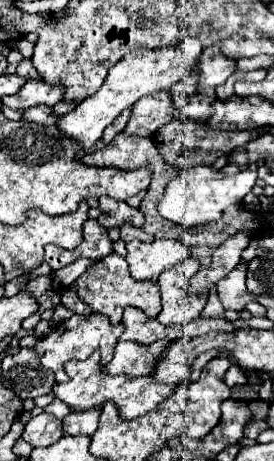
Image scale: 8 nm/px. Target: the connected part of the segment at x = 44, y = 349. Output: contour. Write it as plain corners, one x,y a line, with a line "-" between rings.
91,312
91,314
87,314
87,316
75,314
75,316
71,316
69,320
57,324
47,336
43,336
43,338
35,344
35,350
37,350
39,358
41,358
41,364
43,364
45,368
49,368
49,370
55,372
57,382
65,382
67,376
65,376
63,366
65,366
67,360
73,360
73,358
75,358
75,360
85,360
85,358
89,358
97,348
101,348
101,362
103,362
103,364
109,364
111,358
113,358
115,346
117,346
117,342
119,342
119,336
123,334
123,330
125,330
123,324
115,324
115,326
113,326
113,324
109,322
109,318
103,316
103,314
97,314
97,312

